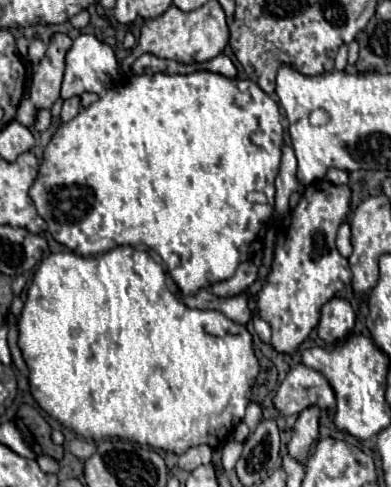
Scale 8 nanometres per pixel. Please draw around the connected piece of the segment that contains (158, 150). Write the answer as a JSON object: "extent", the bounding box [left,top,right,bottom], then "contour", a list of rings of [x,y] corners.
{"extent":[29,71,283,295],"contour":[[[197,71],[191,75],[127,75],[117,85],[109,87],[95,103],[81,109],[81,113],[71,119],[69,123],[61,123],[51,141],[47,143],[41,159],[41,167],[37,173],[35,183],[29,189],[29,197],[33,199],[39,217],[47,223],[47,231],[53,239],[65,245],[69,251],[77,255],[99,255],[119,245],[145,245],[153,249],[163,263],[175,285],[181,289],[183,295],[195,295],[195,291],[203,287],[211,287],[223,279],[229,279],[237,265],[253,257],[253,243],[263,239],[265,229],[273,217],[273,201],[275,201],[275,187],[273,177],[279,171],[281,161],[281,145],[283,145],[283,125],[279,119],[277,101],[271,99],[261,87],[251,79],[227,79],[217,73]]]}

